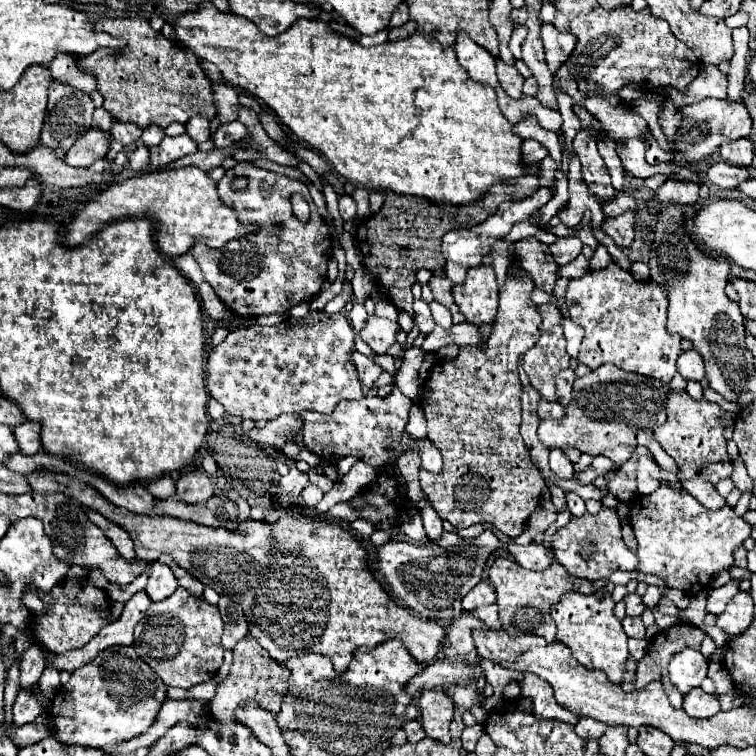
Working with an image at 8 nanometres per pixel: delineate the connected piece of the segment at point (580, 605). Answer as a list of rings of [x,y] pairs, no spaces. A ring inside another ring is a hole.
[[[571,591],[565,593],[557,605],[553,605],[551,617],[557,625],[557,639],[573,651],[573,657],[581,665],[589,669],[601,669],[613,683],[621,683],[629,659],[629,649],[627,635],[621,629],[621,621],[613,613],[613,605],[615,603],[611,593],[607,591],[597,591],[591,595]]]

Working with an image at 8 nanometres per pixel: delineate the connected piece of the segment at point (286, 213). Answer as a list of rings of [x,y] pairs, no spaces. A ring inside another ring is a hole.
[[[239,161],[233,169],[227,169],[217,183],[222,203],[237,212],[240,222],[255,224],[258,229],[243,239],[229,241],[221,249],[197,243],[189,253],[199,263],[205,281],[235,315],[259,317],[285,313],[293,305],[311,299],[321,291],[327,279],[327,263],[331,259],[331,235],[327,221],[317,213],[309,189],[305,187],[307,185],[297,179],[255,167],[249,161]],[[237,173],[251,177],[251,189],[245,189],[243,193],[231,191],[231,181]],[[293,193],[301,193],[311,207],[307,223],[301,223],[291,211]]]

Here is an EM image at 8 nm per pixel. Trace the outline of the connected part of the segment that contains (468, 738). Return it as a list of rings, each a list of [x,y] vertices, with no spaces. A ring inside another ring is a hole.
[[[481,723],[467,727],[467,729],[463,731],[463,735],[461,735],[463,749],[465,749],[465,751],[475,751],[475,743],[477,743],[477,739],[479,739],[483,733],[485,733],[485,727],[483,727]]]

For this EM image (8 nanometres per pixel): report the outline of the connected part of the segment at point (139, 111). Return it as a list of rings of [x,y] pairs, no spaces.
[[[99,17],[95,23],[95,31],[105,31],[117,39],[125,41],[123,49],[97,49],[91,55],[77,57],[77,65],[83,69],[83,73],[93,75],[97,81],[97,91],[105,97],[105,111],[119,123],[135,123],[141,129],[147,125],[161,125],[167,127],[171,123],[187,123],[193,115],[201,115],[207,119],[213,119],[217,109],[213,105],[213,91],[211,81],[197,63],[197,57],[185,49],[181,49],[175,41],[165,39],[159,31],[155,31],[149,25],[149,19],[145,17]]]

